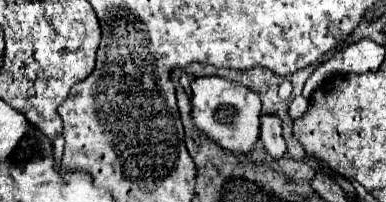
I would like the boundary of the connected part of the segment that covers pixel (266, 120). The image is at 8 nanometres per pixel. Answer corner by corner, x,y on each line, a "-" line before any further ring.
262,116
262,124
260,124
260,142
264,146
264,150
274,158
280,160
286,152
286,144
282,138
282,126
280,120
276,116

